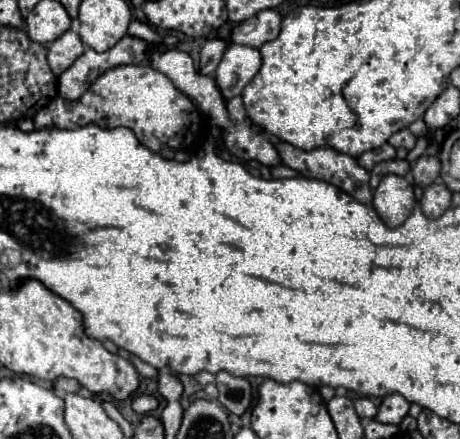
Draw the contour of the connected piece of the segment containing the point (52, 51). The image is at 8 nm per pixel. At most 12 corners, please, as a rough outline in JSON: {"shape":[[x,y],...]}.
{"shape":[[66,31],[48,49],[58,77],[84,53],[76,31]]}

